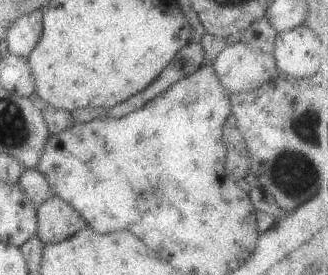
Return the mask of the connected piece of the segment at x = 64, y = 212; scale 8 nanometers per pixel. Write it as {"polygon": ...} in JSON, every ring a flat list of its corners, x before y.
{"polygon":[[54,194,38,211,36,234,43,244,55,244,68,239,88,226,86,220,68,202]]}

